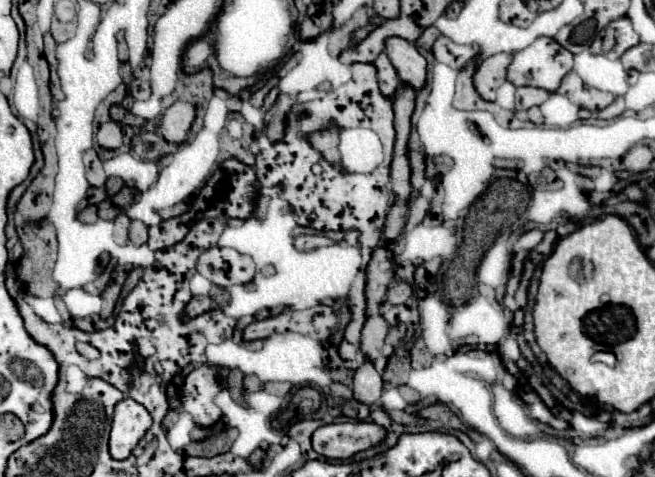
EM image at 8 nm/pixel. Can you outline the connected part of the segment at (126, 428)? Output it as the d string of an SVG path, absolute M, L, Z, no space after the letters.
M122 398L122 402L118 402L114 408L110 454L116 460L128 458L150 426L152 426L152 418L146 412L146 408L134 402L132 398Z

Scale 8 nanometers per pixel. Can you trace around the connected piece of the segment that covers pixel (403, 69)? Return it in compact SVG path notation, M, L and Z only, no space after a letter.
M392 36L384 42L384 52L388 54L392 66L396 68L402 82L420 90L426 82L426 60L420 56L416 46L404 38Z

